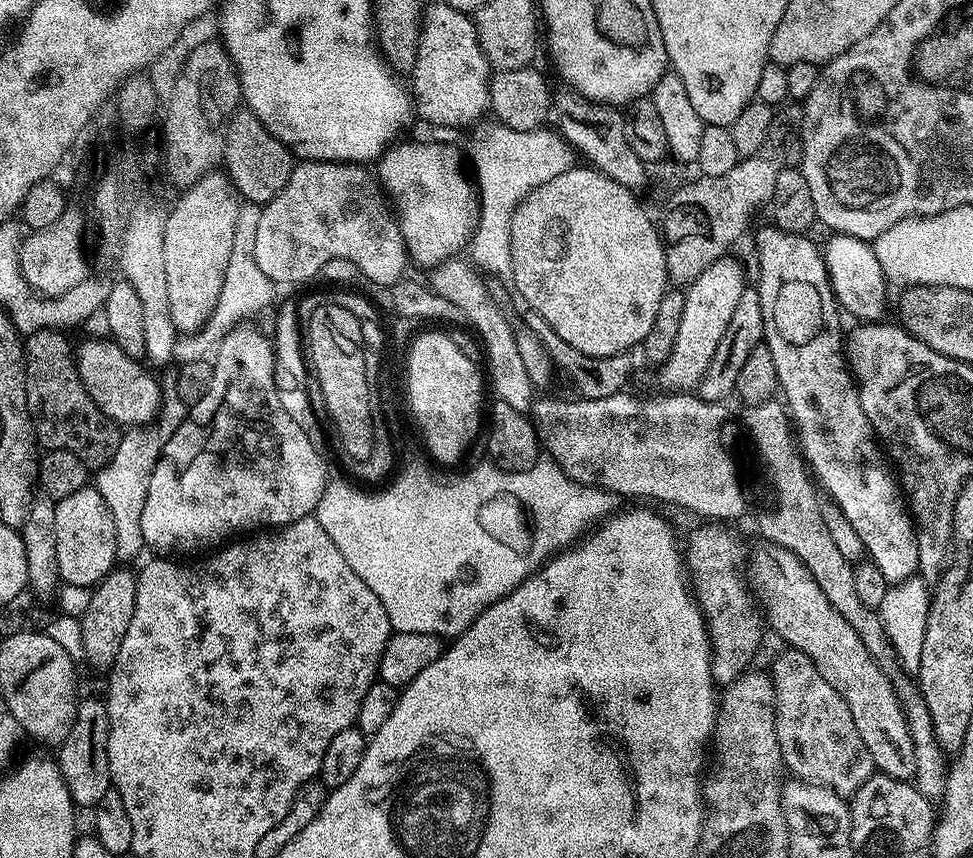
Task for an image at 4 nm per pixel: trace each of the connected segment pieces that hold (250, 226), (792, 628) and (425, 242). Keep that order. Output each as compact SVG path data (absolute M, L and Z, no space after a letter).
M241 203L237 210L234 243L230 249L230 262L226 262L226 270L222 278L222 294L218 294L218 306L214 306L214 314L207 320L199 332L191 336L177 339L175 359L203 360L220 345L222 338L231 328L243 322L251 321L262 310L262 306L270 306L277 299L277 285L273 284L262 270L258 270L258 258L254 258L254 241L258 239L258 218L261 205Z
M760 542L748 564L746 584L762 609L767 627L772 627L791 651L806 654L806 658L818 666L818 674L842 694L846 706L850 706L850 714L854 714L858 738L862 738L866 750L870 750L873 765L885 776L911 781L914 750L892 684L874 658L870 658L866 646L862 646L862 638L854 634L850 622L826 602L826 594L822 594L818 582L814 582L814 574L810 574L790 550L771 542Z
M428 140L400 143L385 148L379 157L378 180L394 205L409 261L432 270L445 260L459 257L472 243L480 217L480 197L469 173L464 173L454 145L431 144Z

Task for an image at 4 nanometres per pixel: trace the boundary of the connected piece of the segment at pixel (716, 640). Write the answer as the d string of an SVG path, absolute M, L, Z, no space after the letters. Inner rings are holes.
M712 522L705 525L705 528L696 528L689 534L688 549L683 549L682 552L682 564L686 569L686 580L690 585L691 595L707 629L712 679L717 685L727 686L733 684L744 672L749 671L751 664L748 663L755 658L765 629L762 627L761 613L741 573L740 576L736 573L731 538L720 529L723 527Z

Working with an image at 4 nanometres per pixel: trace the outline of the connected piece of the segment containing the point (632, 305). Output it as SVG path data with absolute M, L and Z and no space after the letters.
M573 166L566 170L566 174L558 174L558 178L550 178L542 186L533 190L523 202L514 210L510 222L510 250L512 251L512 275L510 283L516 287L516 292L532 307L531 311L540 316L566 342L574 352L582 356L618 356L627 353L628 348L643 345L646 334L650 334L650 326L654 326L654 317L658 314L658 306L662 302L665 292L669 291L668 267L666 266L666 254L661 229L648 217L646 209L640 205L640 200L635 191L602 174L591 166Z

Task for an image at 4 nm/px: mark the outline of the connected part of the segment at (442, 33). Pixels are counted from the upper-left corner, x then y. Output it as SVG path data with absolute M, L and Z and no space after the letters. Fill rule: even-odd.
M446 2L431 4L422 12L420 45L416 47L416 65L410 73L414 112L440 128L467 129L483 117L480 116L483 112L489 111L490 65L482 54L473 17L454 10Z

